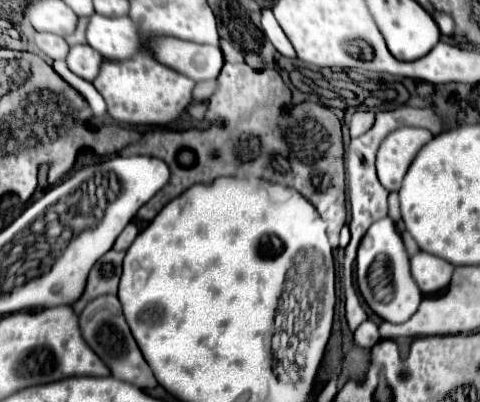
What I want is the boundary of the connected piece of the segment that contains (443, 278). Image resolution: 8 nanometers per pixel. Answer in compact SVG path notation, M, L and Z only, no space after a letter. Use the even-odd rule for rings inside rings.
M419 252L411 258L411 274L423 294L435 294L439 290L445 290L451 282L453 270L453 264L427 252Z

